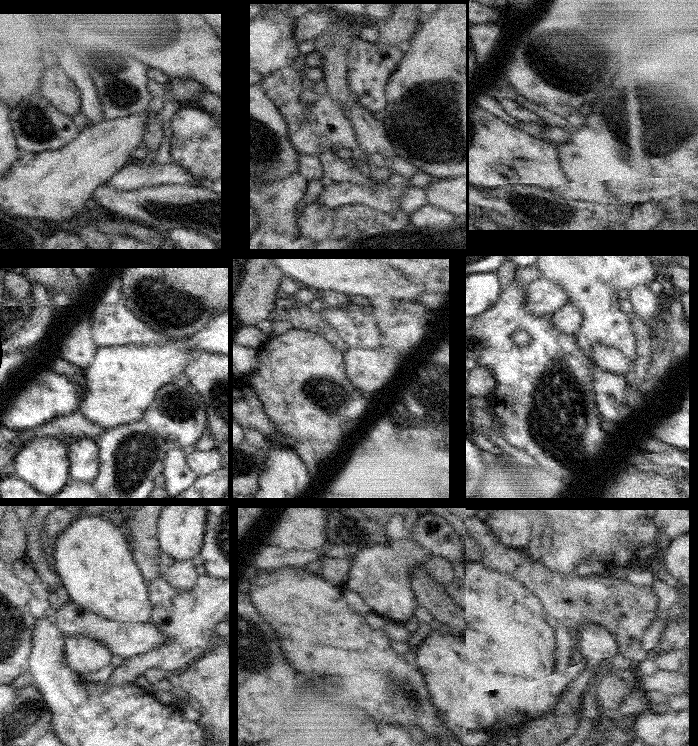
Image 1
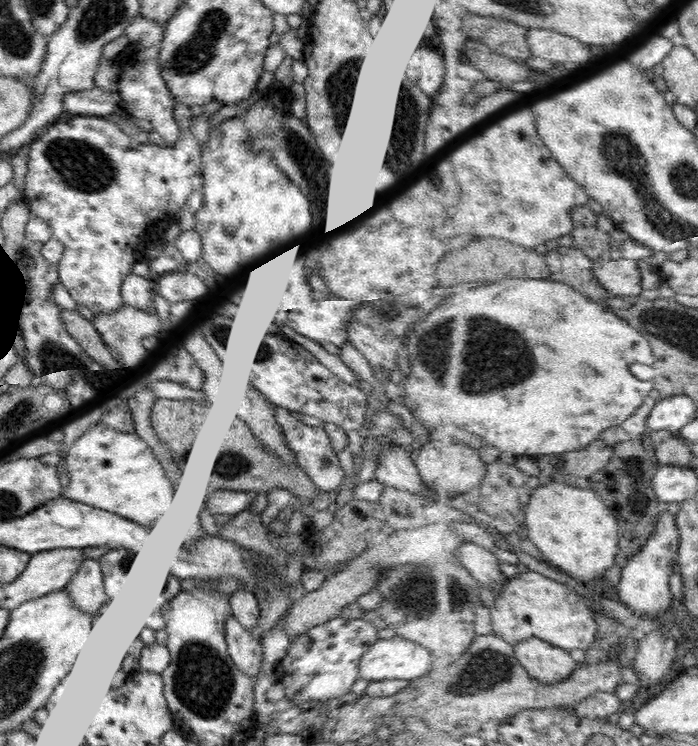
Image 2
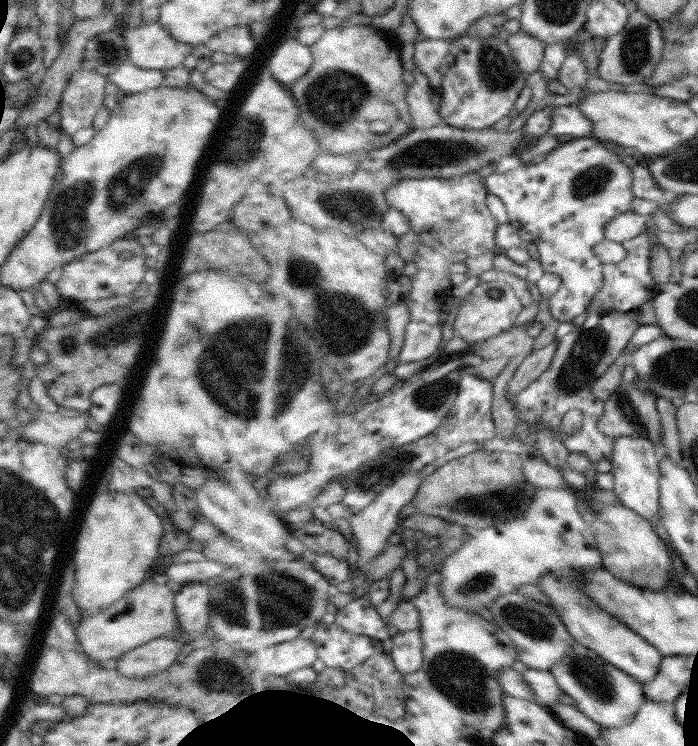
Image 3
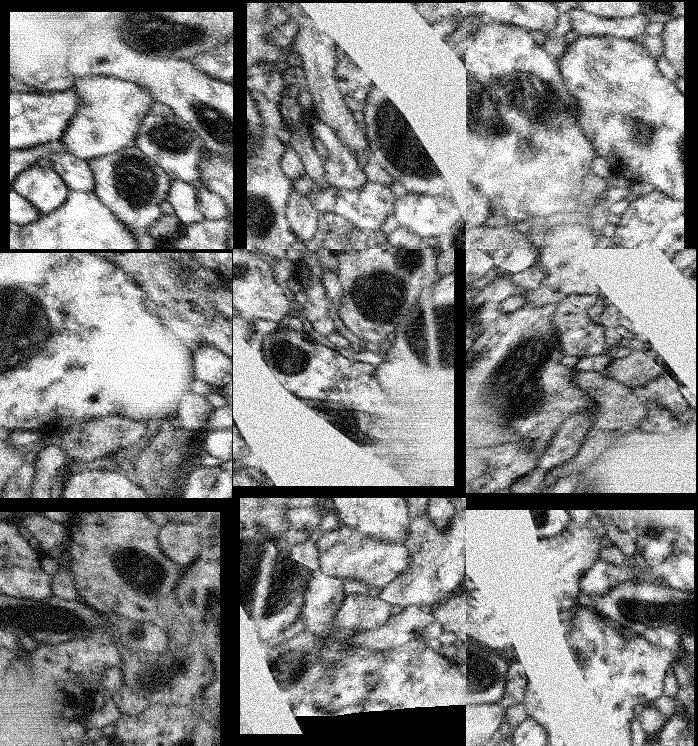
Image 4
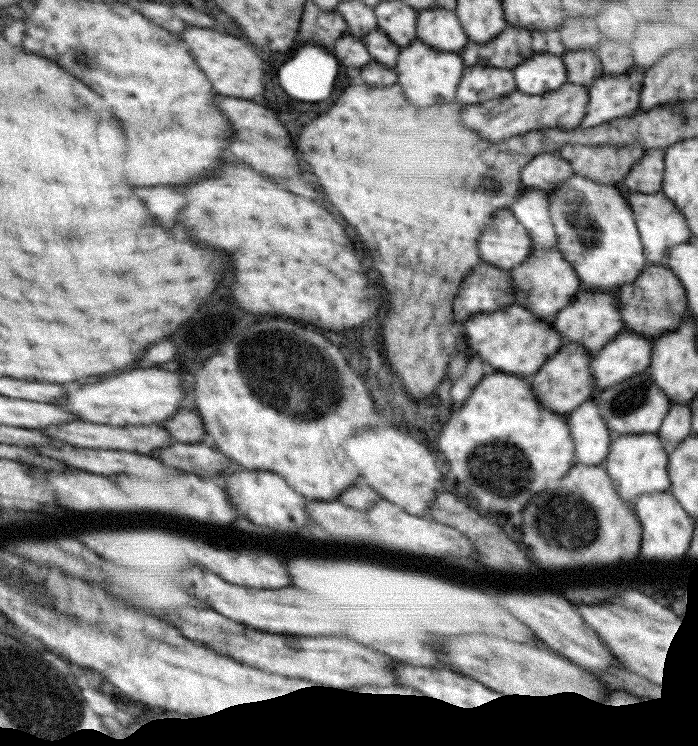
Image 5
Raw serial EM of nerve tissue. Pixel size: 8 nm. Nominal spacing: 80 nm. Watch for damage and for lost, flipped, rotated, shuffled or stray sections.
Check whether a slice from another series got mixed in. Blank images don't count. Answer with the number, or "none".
5

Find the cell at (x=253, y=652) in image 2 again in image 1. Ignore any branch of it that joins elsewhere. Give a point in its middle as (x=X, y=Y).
(x=315, y=222)

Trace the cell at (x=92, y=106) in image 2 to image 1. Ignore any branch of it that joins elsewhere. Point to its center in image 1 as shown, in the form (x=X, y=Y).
(x=145, y=174)

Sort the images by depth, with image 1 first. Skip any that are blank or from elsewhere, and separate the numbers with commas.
1, 4, 3, 2

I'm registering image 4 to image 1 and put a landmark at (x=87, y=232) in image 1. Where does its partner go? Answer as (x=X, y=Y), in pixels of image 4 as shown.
(x=576, y=631)

